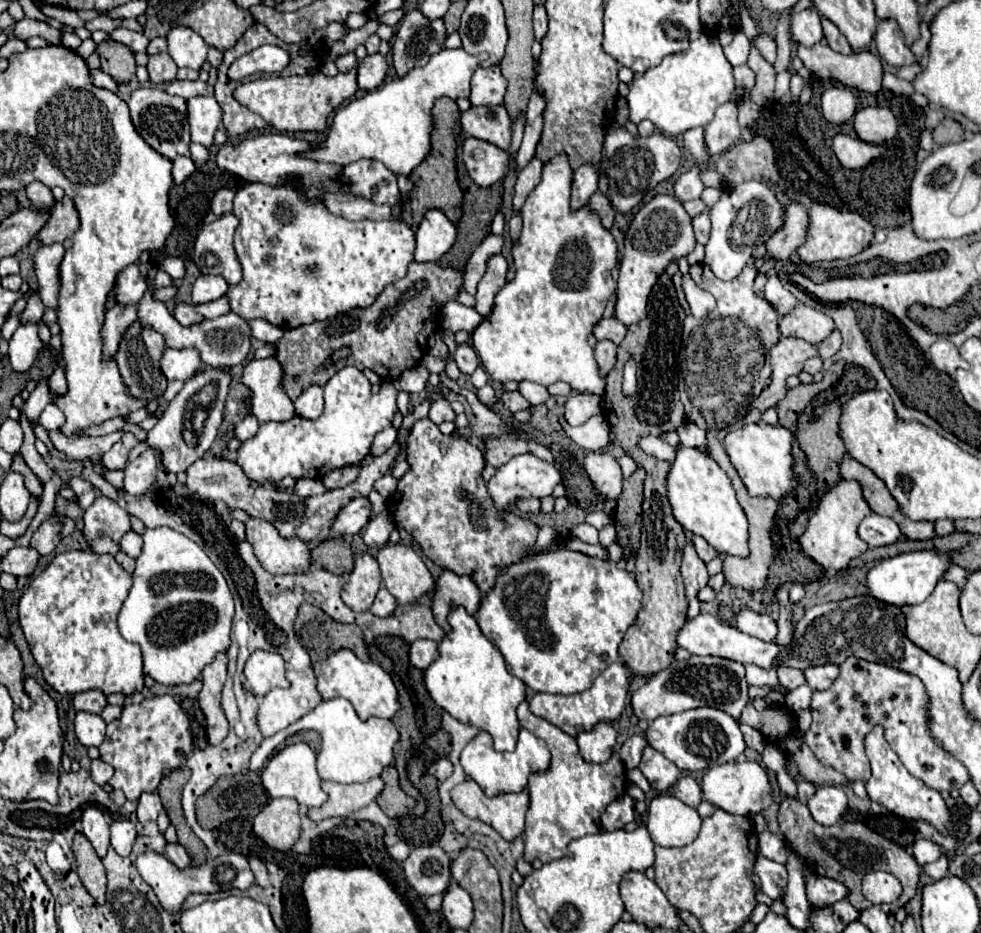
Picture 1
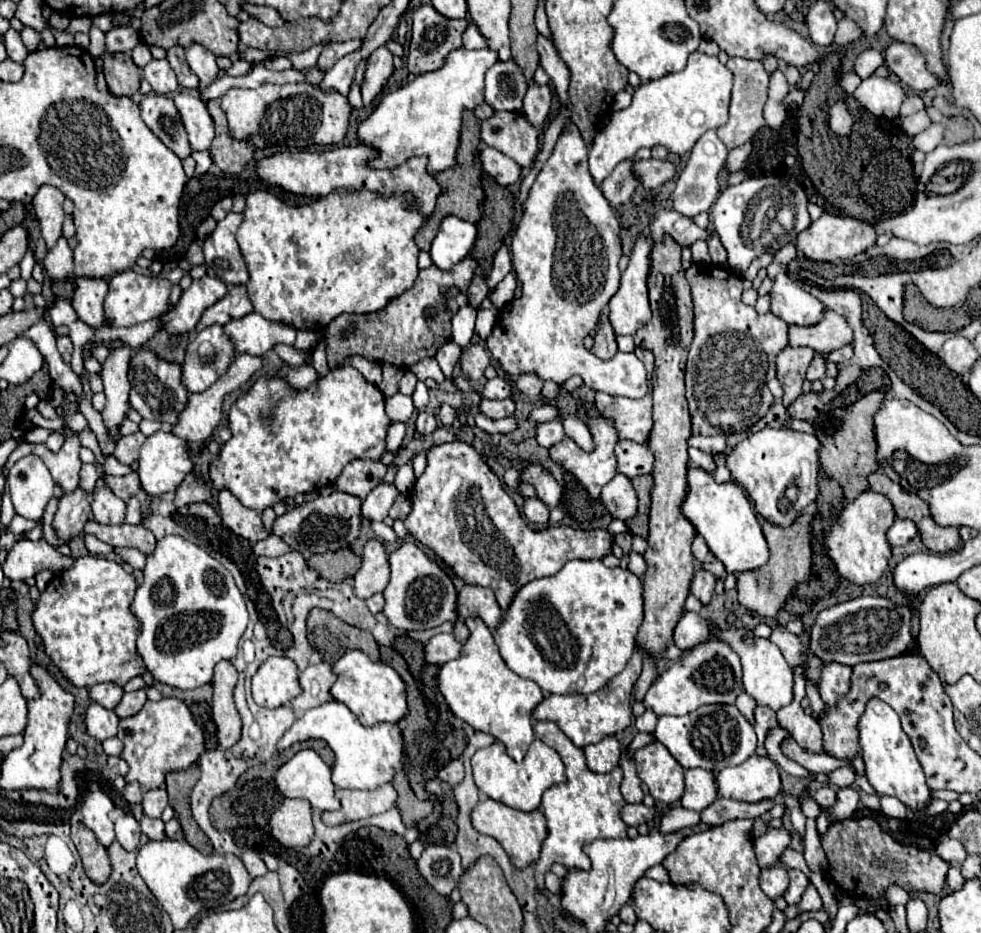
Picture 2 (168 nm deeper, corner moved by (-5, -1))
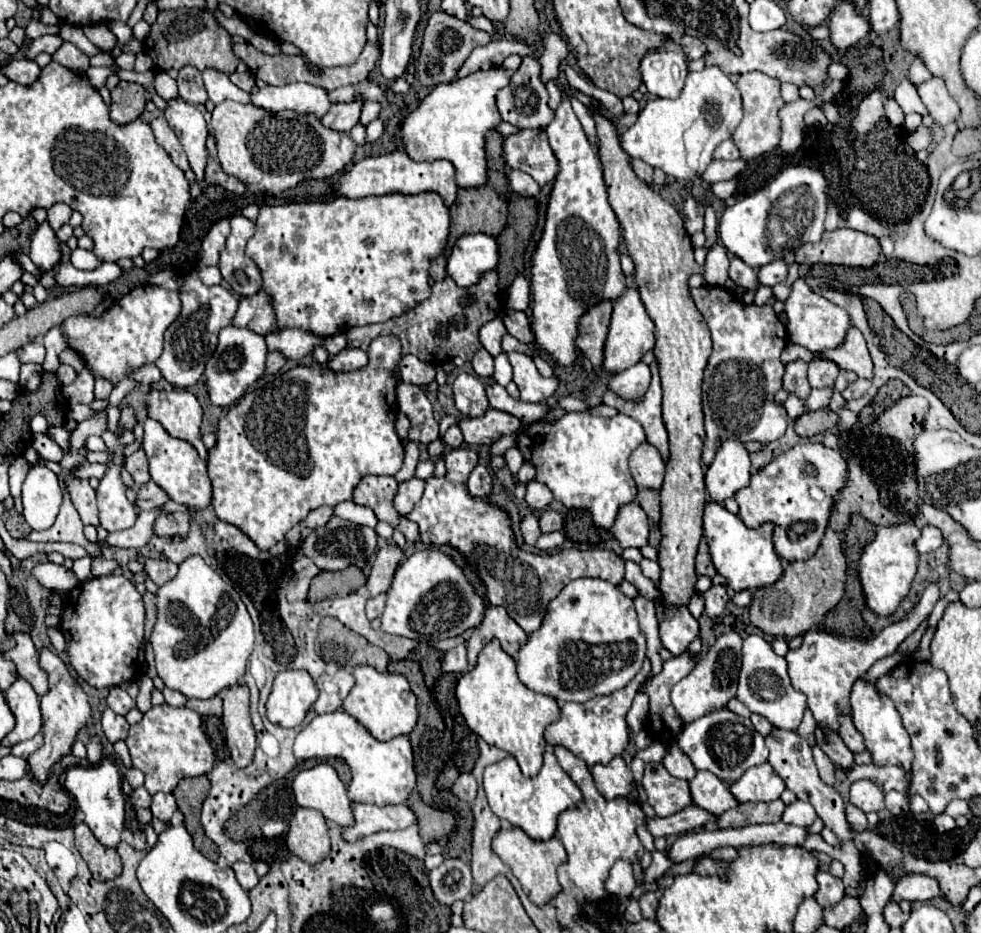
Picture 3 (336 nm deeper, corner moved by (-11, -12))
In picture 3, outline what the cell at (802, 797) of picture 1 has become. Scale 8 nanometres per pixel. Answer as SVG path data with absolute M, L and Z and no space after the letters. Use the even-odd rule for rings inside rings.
M847 805L847 821L851 821L851 825L855 825L855 829L865 829L867 827L867 817L861 809L857 809L855 805Z

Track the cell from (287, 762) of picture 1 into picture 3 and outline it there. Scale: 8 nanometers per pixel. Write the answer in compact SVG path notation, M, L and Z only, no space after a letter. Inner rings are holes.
M319 763L301 771L293 781L293 793L297 805L321 811L327 821L335 821L341 827L351 827L355 823L345 785L329 763Z

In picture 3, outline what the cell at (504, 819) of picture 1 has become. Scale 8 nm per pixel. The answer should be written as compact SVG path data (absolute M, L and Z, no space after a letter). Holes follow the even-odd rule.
M513 827L513 829L501 829L499 837L495 837L495 841L493 841L493 851L501 857L501 861L505 865L511 867L513 875L521 881L523 891L529 895L529 899L535 905L543 907L555 895L559 895L563 891L563 887L557 881L557 867L567 861L567 851L565 851L563 843L557 837L549 839L549 841L533 841L531 837L527 837L517 827Z

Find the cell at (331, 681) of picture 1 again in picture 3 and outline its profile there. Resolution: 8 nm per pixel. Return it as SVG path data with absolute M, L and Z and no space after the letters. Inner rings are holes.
M369 665L353 669L355 687L343 701L343 709L365 725L379 741L391 741L397 735L407 735L417 723L417 699L407 679L399 673L379 673Z

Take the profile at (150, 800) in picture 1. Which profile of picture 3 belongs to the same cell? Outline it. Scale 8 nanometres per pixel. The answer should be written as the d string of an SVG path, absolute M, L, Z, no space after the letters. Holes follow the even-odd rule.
M155 793L155 795L153 795L151 813L153 813L157 819L169 821L175 811L177 811L177 803L175 803L173 793Z

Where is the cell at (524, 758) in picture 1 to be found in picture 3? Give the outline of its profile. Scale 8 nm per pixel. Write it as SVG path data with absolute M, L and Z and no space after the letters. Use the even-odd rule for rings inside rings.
M551 749L545 753L545 761L543 761L539 775L533 779L523 777L515 757L507 757L499 763L489 765L483 773L483 789L487 793L487 799L489 799L493 813L499 819L509 821L513 827L525 831L535 841L551 839L557 831L557 817L567 809L579 807L579 803L583 801L579 787L561 769L561 765L555 759Z

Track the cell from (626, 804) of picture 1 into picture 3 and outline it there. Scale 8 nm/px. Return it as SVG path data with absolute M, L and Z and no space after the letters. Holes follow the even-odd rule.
M689 805L687 809L671 815L671 817L653 817L647 819L647 829L653 837L667 837L667 835L683 835L693 829L705 827L705 823L717 821L717 817L697 805Z

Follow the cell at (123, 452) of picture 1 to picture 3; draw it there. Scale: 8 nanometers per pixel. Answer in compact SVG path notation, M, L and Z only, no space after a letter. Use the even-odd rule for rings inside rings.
M137 449L131 457L125 459L125 467L127 471L131 473L133 481L137 487L145 485L151 481L151 475L149 475L149 463L147 463L147 457L145 457L145 451L143 449Z

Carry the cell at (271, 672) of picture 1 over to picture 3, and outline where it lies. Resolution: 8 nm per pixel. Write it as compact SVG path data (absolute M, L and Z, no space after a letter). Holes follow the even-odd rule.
M281 671L267 701L267 717L281 727L299 727L317 695L319 689L307 671Z

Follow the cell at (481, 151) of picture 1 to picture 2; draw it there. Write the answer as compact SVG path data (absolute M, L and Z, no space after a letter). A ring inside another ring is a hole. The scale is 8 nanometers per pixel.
M483 146L479 150L479 158L481 158L483 170L489 176L493 176L499 186L515 184L521 176L521 166L491 146Z

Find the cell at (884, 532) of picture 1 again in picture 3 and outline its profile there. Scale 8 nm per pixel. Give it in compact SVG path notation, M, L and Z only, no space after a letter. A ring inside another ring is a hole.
M923 527L921 537L917 539L915 547L917 547L919 553L931 553L931 551L939 549L943 543L945 543L943 533L937 527Z

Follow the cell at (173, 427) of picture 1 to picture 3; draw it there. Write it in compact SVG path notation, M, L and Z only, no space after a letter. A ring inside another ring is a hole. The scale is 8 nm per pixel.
M271 351L267 357L267 371L265 373L277 373L285 365L285 357L281 351Z

